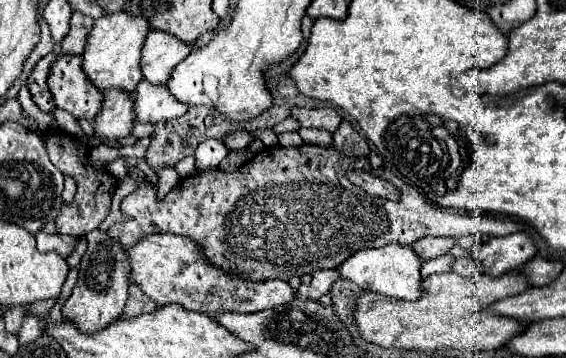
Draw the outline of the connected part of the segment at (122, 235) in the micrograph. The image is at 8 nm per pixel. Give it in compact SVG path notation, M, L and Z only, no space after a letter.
M302 145L302 147L272 147L272 149L264 149L264 151L260 151L260 153L256 153L246 165L242 165L238 171L234 171L234 173L228 173L228 171L220 171L220 169L210 169L210 171L196 171L192 177L184 177L176 187L172 187L170 189L170 193L164 197L164 199L158 199L158 191L156 191L156 185L138 169L138 167L130 167L128 169L128 177L132 177L134 179L134 183L136 183L136 191L134 193L130 193L128 197L124 197L124 201L122 201L122 211L126 213L126 215L130 215L132 219L130 221L126 221L126 223L120 223L120 225L114 225L114 227L110 227L108 229L108 233L112 233L112 237L116 237L124 247L128 248L135 245L141 238L148 237L148 235L152 235L152 233L176 233L176 235L186 235L186 237L192 237L192 239L196 239L202 247L204 247L204 253L206 253L206 257L214 263L214 265L218 265L220 269L224 269L226 273L238 273L238 275L244 275L244 277L248 277L248 279L252 279L252 281L268 281L268 279L284 279L284 281L288 281L290 277L294 277L294 275L298 275L298 277L302 277L304 273L314 273L314 271L318 271L318 269L336 269L344 259L348 259L350 255L354 255L356 251L360 251L360 249L368 249L368 247L384 247L384 245L388 245L388 243L400 243L400 245L412 245L414 241L418 241L418 239L422 239L422 237L428 237L428 235L432 235L432 237L462 237L462 235L480 235L480 233L486 233L486 235L496 235L496 237L500 237L500 235L508 235L508 233L512 233L512 231L518 231L520 229L520 225L516 223L516 221L510 221L510 219L492 219L492 217L482 217L481 214L475 213L458 213L458 211L450 211L450 209L436 209L436 207L430 207L424 199L422 199L422 195L416 191L416 187L412 187L412 185L408 185L408 183L404 183L400 177L396 177L396 175L392 175L390 171L384 171L384 169L376 169L376 175L378 177L382 177L382 179L386 179L386 181L394 181L394 187L400 191L400 199L398 201L390 201L390 199L382 199L382 197L376 197L376 195L370 195L370 193L366 193L364 189L360 189L360 187L356 187L356 185L352 185L352 181L348 181L348 177L346 177L346 173L348 173L348 169L358 169L358 167L368 167L370 171L372 171L372 167L370 167L370 163L368 163L368 159L350 159L350 157L346 157L346 155L340 155L334 147L328 147L328 149L322 149L322 147L316 147L316 145Z

